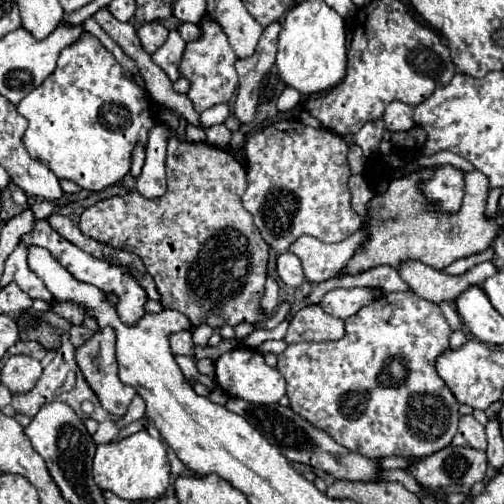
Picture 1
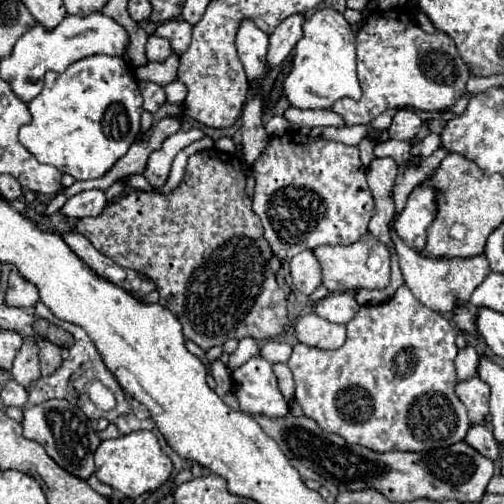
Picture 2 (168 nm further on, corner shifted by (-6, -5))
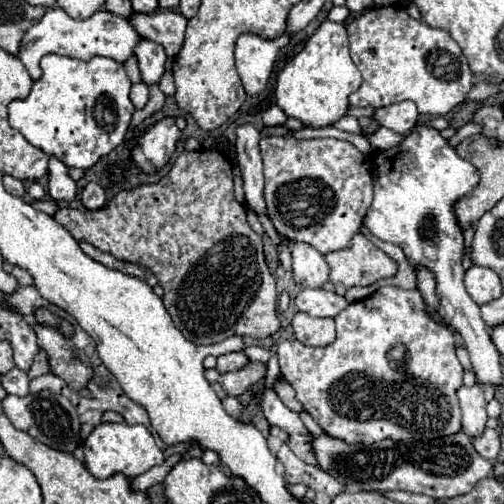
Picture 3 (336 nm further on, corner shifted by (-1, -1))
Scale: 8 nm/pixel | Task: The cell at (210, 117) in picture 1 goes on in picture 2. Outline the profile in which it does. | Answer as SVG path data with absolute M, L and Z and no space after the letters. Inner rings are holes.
M191 128L191 130L179 130L175 134L171 134L159 150L151 152L149 156L149 162L147 162L147 168L143 172L143 176L149 180L149 184L153 188L161 188L167 178L169 178L169 170L171 170L171 164L173 164L173 158L177 156L179 150L183 150L185 146L189 146L191 142L195 140L201 140L205 136L205 132L201 128Z

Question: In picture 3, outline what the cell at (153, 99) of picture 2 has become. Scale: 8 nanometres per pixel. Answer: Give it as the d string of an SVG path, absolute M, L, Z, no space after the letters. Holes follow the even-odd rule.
M142 38L140 44L134 50L134 56L138 60L142 80L148 86L159 83L162 74L164 74L164 62L166 62L164 48L160 44L156 44L156 42L150 42L150 40Z

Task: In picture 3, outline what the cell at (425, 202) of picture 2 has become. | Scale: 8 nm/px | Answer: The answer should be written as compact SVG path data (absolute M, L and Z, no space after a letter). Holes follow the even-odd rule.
M416 122L408 136L390 150L374 154L374 200L364 216L364 226L380 240L400 246L414 268L428 268L436 276L436 296L440 298L438 314L454 326L464 338L476 378L480 384L502 382L500 354L480 316L480 306L464 288L464 236L454 214L454 206L480 182L476 166L456 154L456 148L440 136L436 128Z

